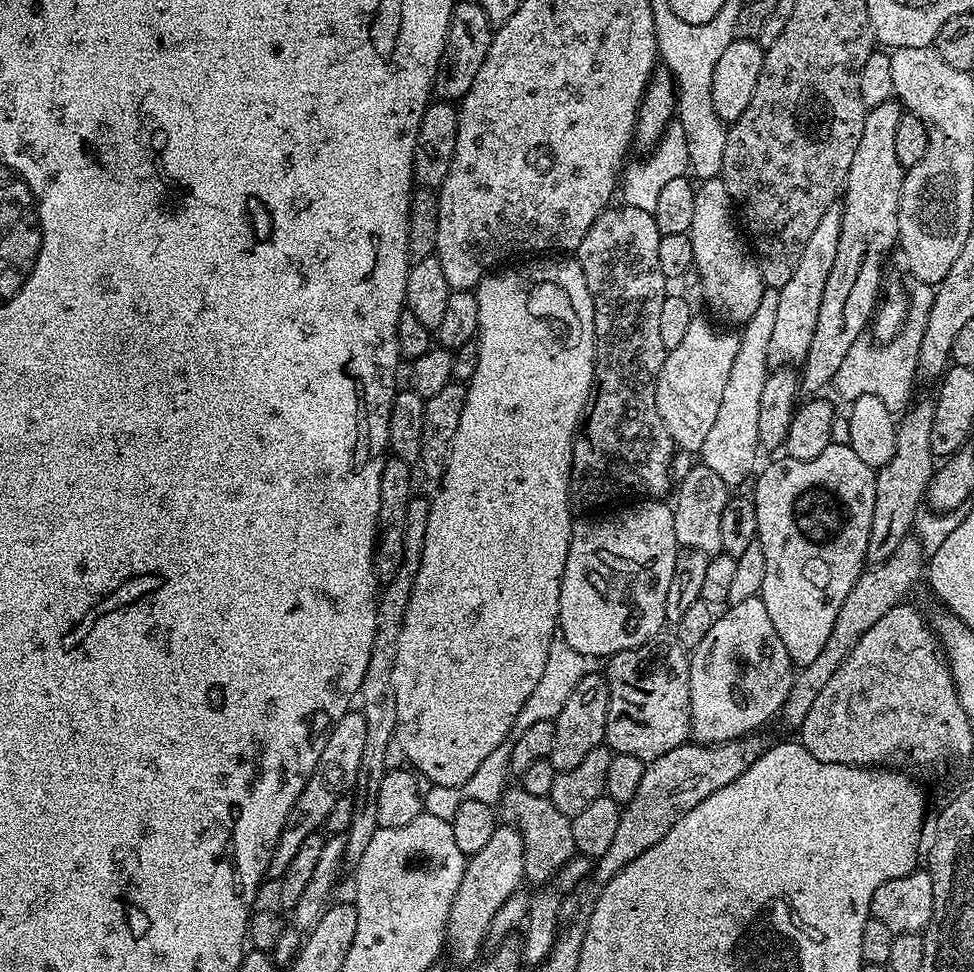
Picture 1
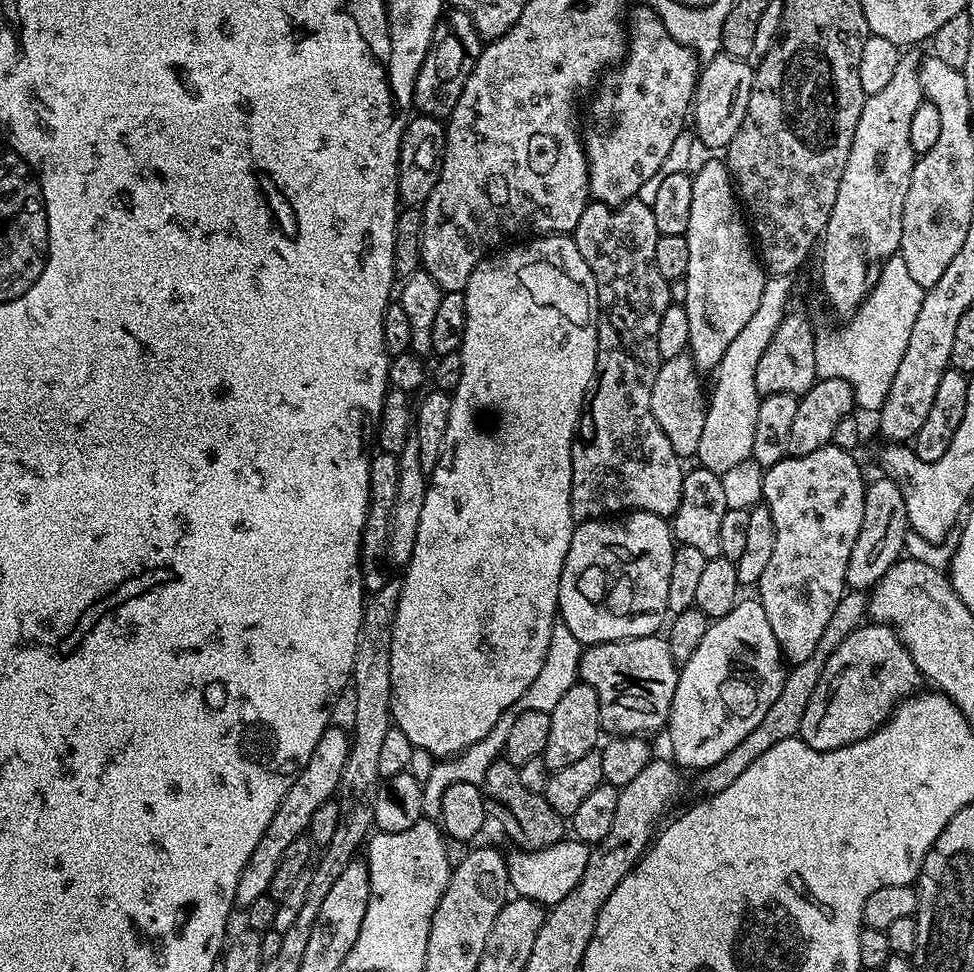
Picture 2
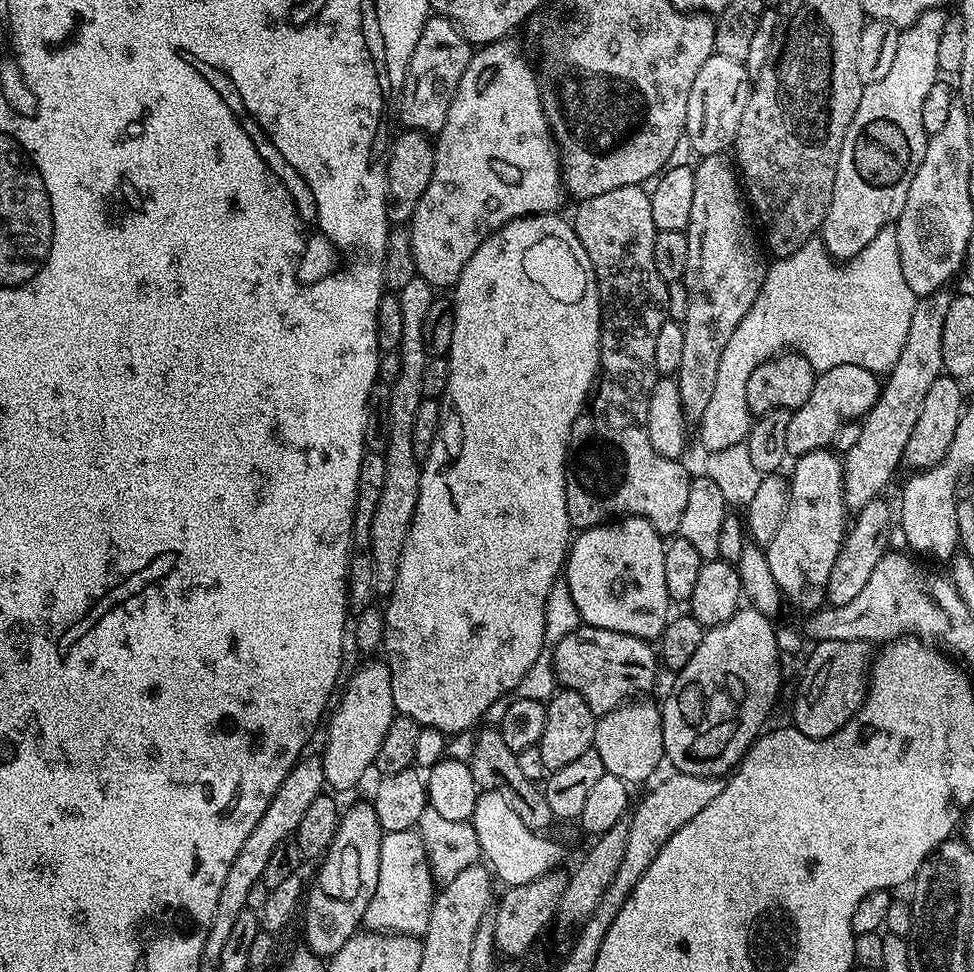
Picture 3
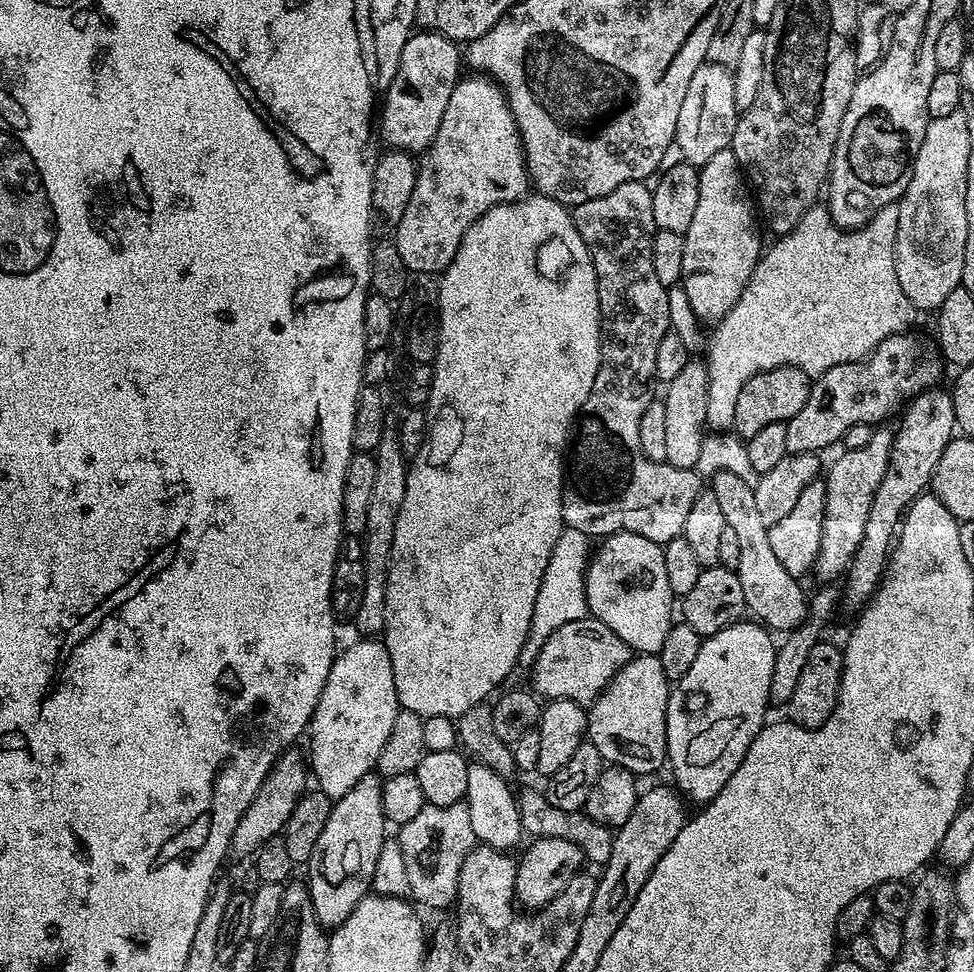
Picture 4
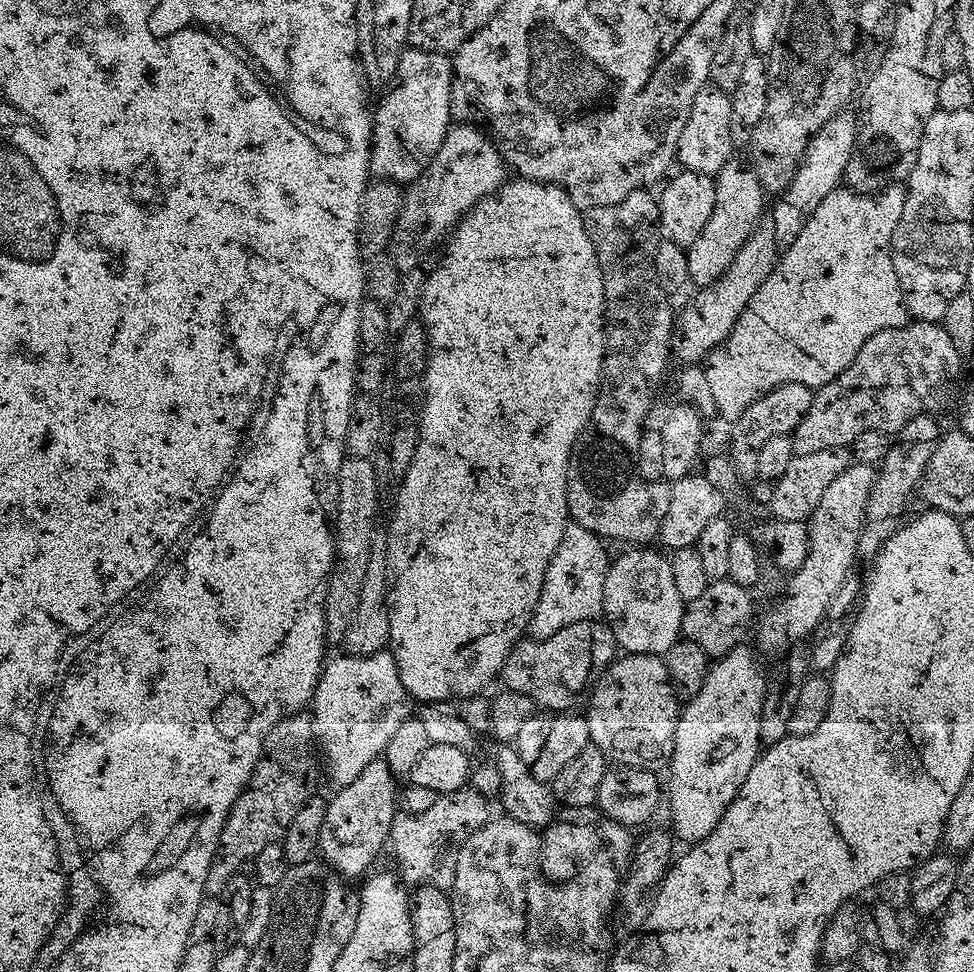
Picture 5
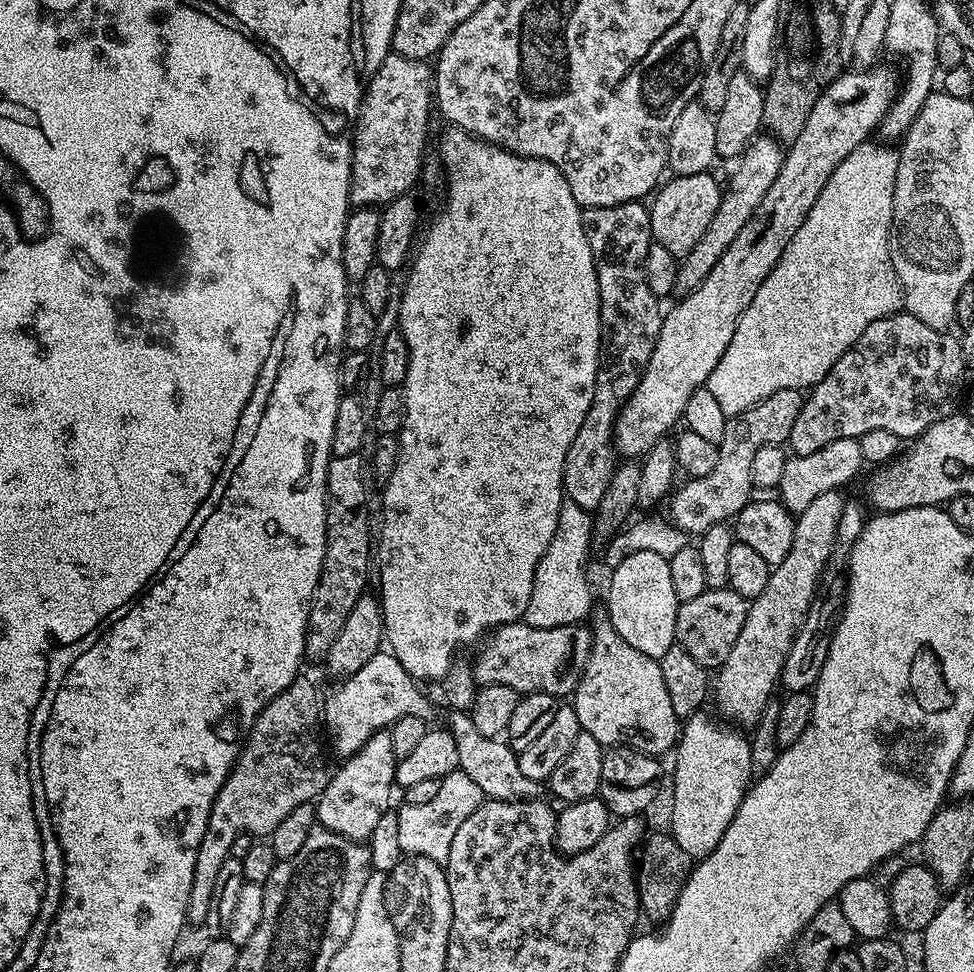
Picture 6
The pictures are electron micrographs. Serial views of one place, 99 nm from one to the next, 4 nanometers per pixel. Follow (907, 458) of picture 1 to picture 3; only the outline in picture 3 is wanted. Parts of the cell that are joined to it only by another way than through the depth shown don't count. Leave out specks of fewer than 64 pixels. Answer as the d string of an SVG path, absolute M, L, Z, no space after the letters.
M882 498L871 500L855 513L856 518L854 516L849 525L844 542L834 560L833 569L830 570L825 596L825 601L830 606L844 606L859 595L859 591L866 586L871 571L889 551L890 532L892 528L894 530L894 512L893 509L891 512L883 500Z

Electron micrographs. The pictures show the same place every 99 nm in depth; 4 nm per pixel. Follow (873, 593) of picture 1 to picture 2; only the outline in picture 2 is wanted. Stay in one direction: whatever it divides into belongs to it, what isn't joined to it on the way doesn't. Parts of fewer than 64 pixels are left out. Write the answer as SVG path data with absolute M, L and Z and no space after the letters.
M845 591L838 606L834 606L834 614L830 614L830 622L826 622L826 630L822 630L822 638L818 638L818 646L814 649L814 654L810 654L810 658L806 658L806 662L791 665L787 669L782 682L782 690L778 690L778 698L770 706L770 710L766 710L766 714L762 714L762 722L758 722L758 726L754 726L754 730L750 730L750 734L746 734L746 738L742 738L742 742L738 742L738 746L734 746L734 750L730 750L730 754L726 754L726 758L722 758L722 762L714 762L714 766L703 769L697 775L700 777L697 778L696 784L704 791L704 794L713 796L726 790L726 786L731 786L749 768L750 762L762 758L762 754L766 754L766 750L770 750L770 746L778 746L778 742L786 742L799 737L802 714L806 714L810 694L814 694L814 686L818 686L818 678L822 674L830 654L834 654L838 642L845 640L854 629L860 627L865 621L867 610L868 596L863 591Z

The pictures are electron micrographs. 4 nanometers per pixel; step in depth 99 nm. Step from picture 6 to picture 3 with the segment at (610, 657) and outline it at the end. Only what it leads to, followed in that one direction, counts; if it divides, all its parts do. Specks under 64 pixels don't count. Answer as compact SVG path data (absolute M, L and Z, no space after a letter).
M636 698L610 710L597 719L592 747L596 749L598 758L602 758L606 772L622 778L632 786L643 780L651 781L657 775L656 767L660 763L663 765L666 760L661 709L652 705L648 698Z

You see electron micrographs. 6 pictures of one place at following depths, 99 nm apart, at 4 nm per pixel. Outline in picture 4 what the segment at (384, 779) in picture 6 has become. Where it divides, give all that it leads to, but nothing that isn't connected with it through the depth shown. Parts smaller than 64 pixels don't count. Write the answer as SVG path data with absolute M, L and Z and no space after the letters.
M369 774L360 778L346 794L333 803L330 818L326 818L326 827L323 828L314 846L314 854L306 865L308 871L306 887L321 928L336 929L342 922L346 922L346 918L354 910L354 906L358 906L361 898L369 895L374 878L374 866L378 866L378 854L386 839L384 828L386 829L386 821L382 810L382 780L379 775Z

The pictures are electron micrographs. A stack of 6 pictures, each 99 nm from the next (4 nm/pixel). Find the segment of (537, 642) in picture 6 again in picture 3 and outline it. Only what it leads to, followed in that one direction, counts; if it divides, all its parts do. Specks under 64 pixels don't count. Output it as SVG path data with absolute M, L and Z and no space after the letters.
M581 626L566 634L550 655L557 685L582 694L586 706L598 718L641 694L648 694L656 680L657 649L647 640L618 630Z

